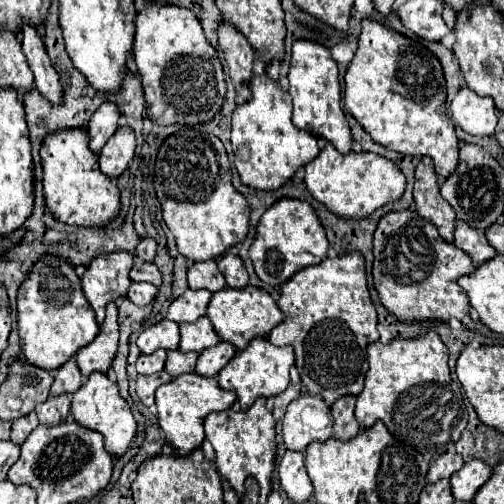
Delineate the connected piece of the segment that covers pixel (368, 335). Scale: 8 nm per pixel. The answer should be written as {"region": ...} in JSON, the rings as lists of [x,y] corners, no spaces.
{"region":[[[349,252],[337,260],[323,260],[317,266],[307,266],[299,270],[291,280],[281,286],[281,298],[277,302],[285,320],[275,326],[269,334],[273,346],[291,346],[295,352],[295,366],[301,376],[301,384],[309,396],[323,396],[323,400],[333,406],[339,396],[359,396],[363,390],[363,378],[369,368],[367,346],[379,340],[377,332],[377,312],[373,308],[365,260],[359,252]]]}

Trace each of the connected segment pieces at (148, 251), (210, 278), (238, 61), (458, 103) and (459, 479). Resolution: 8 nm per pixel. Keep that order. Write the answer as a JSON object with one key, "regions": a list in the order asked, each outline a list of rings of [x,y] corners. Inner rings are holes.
{"regions":[[[[145,238],[137,246],[137,258],[143,260],[143,262],[153,262],[155,252],[157,252],[157,242],[153,238]]],[[[207,260],[207,264],[191,264],[187,272],[189,288],[191,290],[209,290],[209,292],[219,292],[225,288],[223,274],[217,268],[215,260]]],[[[223,22],[219,26],[219,48],[223,50],[223,56],[227,60],[229,76],[237,94],[243,100],[249,100],[251,98],[249,82],[253,78],[253,60],[255,60],[251,46],[243,36],[239,36],[239,32],[235,32],[235,26]]],[[[461,88],[449,106],[453,120],[473,136],[493,136],[499,112],[491,98],[477,96],[471,88]]],[[[469,460],[455,476],[451,476],[451,488],[455,500],[471,502],[475,492],[491,478],[491,468],[481,460]]]]}

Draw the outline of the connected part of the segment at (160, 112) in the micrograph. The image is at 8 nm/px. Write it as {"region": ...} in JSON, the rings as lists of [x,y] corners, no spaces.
{"region":[[[149,4],[135,20],[135,64],[141,74],[147,116],[161,124],[205,124],[225,102],[225,74],[217,50],[207,42],[197,16],[179,6]]]}

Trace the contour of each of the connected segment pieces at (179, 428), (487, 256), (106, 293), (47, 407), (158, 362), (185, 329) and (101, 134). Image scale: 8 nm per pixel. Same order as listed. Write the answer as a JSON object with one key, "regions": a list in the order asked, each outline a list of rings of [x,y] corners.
{"regions":[[[[187,374],[171,380],[171,384],[163,384],[155,392],[155,406],[159,426],[165,432],[165,442],[177,450],[179,456],[187,456],[193,450],[201,448],[205,434],[203,422],[209,414],[227,410],[235,402],[235,392],[223,392],[215,378],[199,378],[199,374]]],[[[459,224],[455,228],[455,242],[457,248],[461,248],[465,254],[469,254],[469,258],[473,260],[475,266],[481,266],[485,262],[489,262],[497,252],[489,246],[487,238],[479,236],[479,232],[475,232],[475,228],[467,226],[467,224]]],[[[115,252],[111,256],[101,256],[91,262],[91,268],[85,270],[81,286],[89,306],[97,314],[97,324],[103,324],[105,306],[115,302],[119,296],[127,296],[129,290],[129,270],[133,266],[133,256],[127,252]]],[[[51,396],[47,402],[37,404],[35,412],[39,416],[39,424],[55,426],[61,424],[69,416],[69,396]]],[[[163,350],[153,352],[151,356],[141,354],[141,356],[137,358],[135,368],[137,368],[137,372],[139,372],[139,374],[153,374],[153,372],[159,372],[159,370],[163,370],[165,356],[167,356],[167,352],[163,352]]],[[[207,316],[199,318],[195,324],[179,324],[181,328],[181,352],[203,352],[219,342],[213,324],[207,320]]],[[[113,102],[101,104],[101,108],[95,112],[95,116],[91,118],[91,124],[87,126],[89,146],[93,154],[101,154],[101,148],[105,146],[105,142],[115,134],[115,130],[119,128],[119,116],[121,114]]]]}

